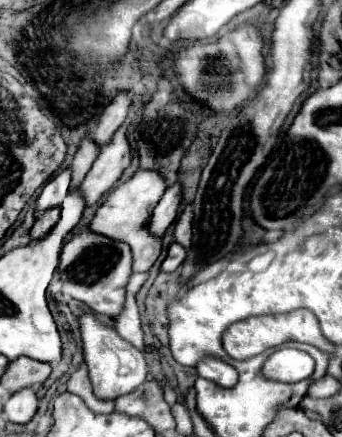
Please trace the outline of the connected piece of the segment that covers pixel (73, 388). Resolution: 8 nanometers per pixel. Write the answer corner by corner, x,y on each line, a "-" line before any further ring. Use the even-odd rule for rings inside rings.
72,373
68,379
68,391
82,397
86,401
86,405
90,409
94,409
94,413
112,413
114,411
114,403
102,403
94,393
92,393
92,385
88,379
88,373

